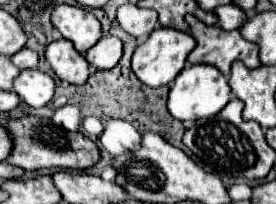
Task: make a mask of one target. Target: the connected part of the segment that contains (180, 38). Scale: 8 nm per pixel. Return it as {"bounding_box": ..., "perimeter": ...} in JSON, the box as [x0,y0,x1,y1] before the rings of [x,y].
{"bounding_box":[132,28,196,88],"perimeter":[[[160,28],[154,30],[136,50],[132,56],[132,70],[138,76],[138,80],[150,88],[158,88],[158,86],[166,86],[170,84],[180,70],[184,68],[186,56],[194,50],[196,42],[188,32],[178,32],[174,28]]]}

